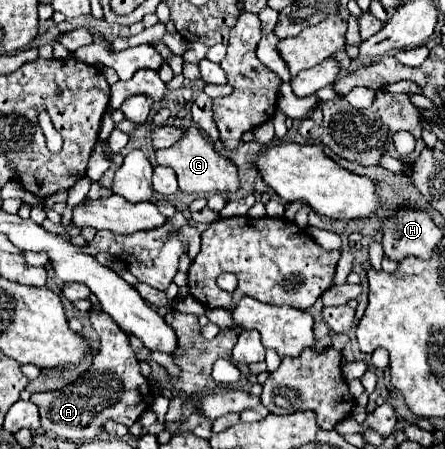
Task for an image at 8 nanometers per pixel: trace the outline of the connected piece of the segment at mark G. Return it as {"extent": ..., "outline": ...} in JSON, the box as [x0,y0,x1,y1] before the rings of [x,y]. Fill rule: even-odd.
{"extent":[155,127,239,193],"outline":[[[187,127],[183,137],[175,145],[167,149],[157,149],[155,161],[159,165],[171,167],[177,173],[179,189],[185,193],[231,193],[239,189],[237,167],[221,157],[197,127]]]}

